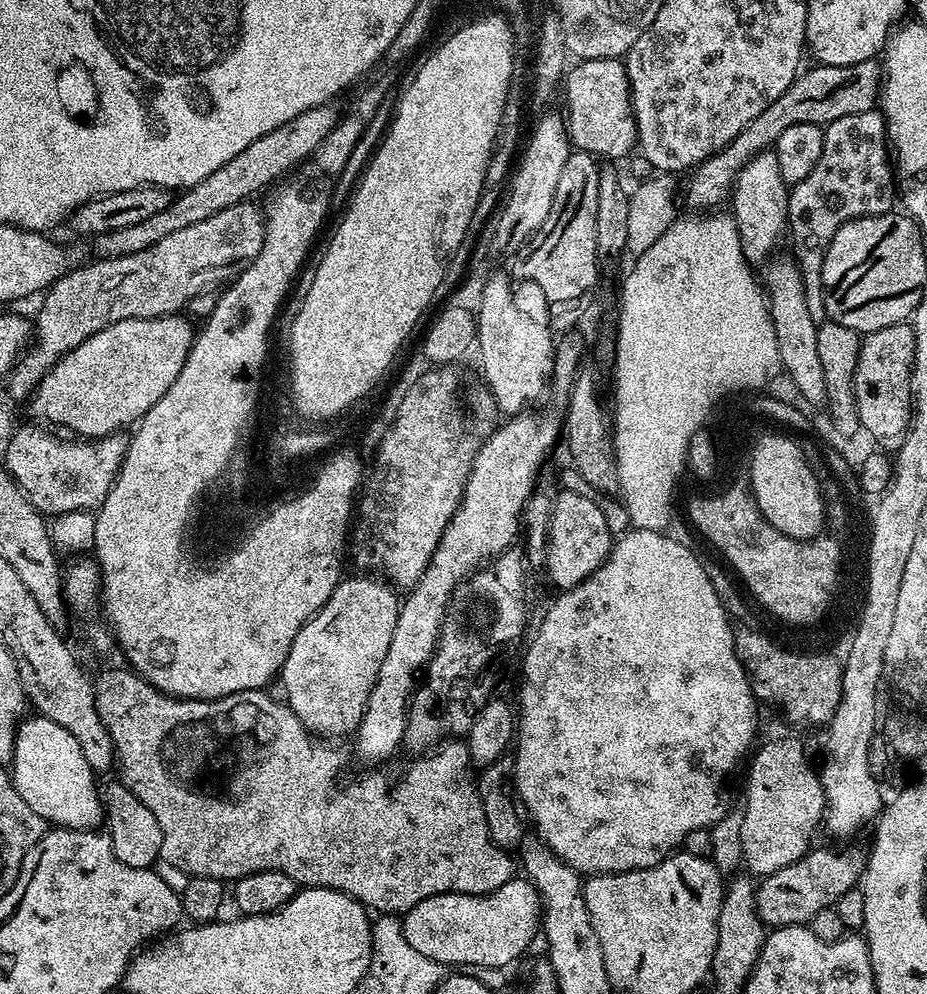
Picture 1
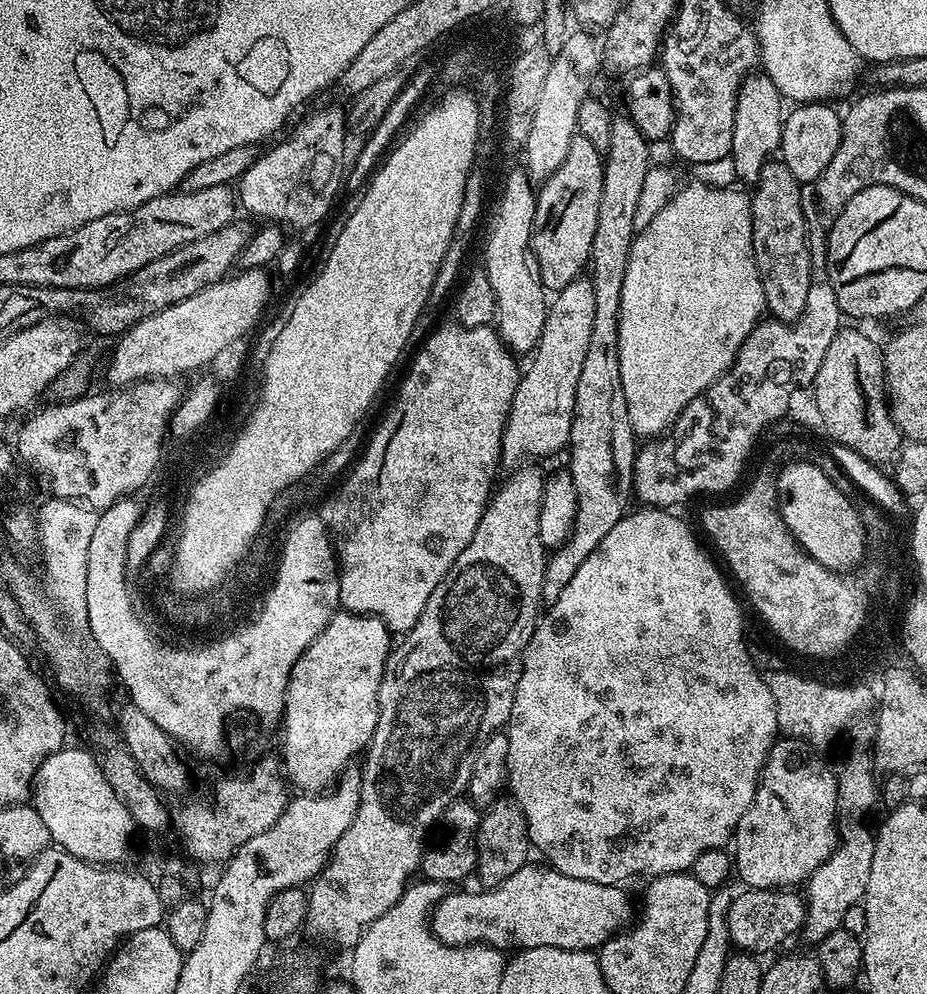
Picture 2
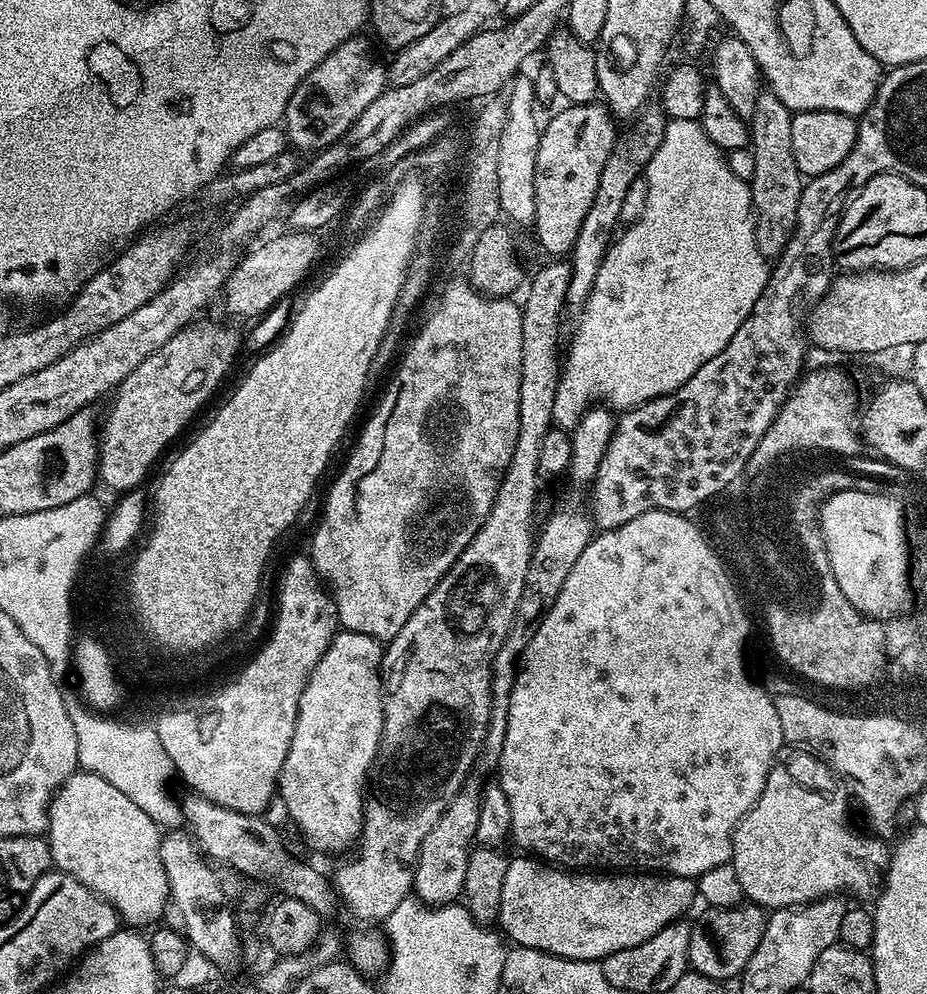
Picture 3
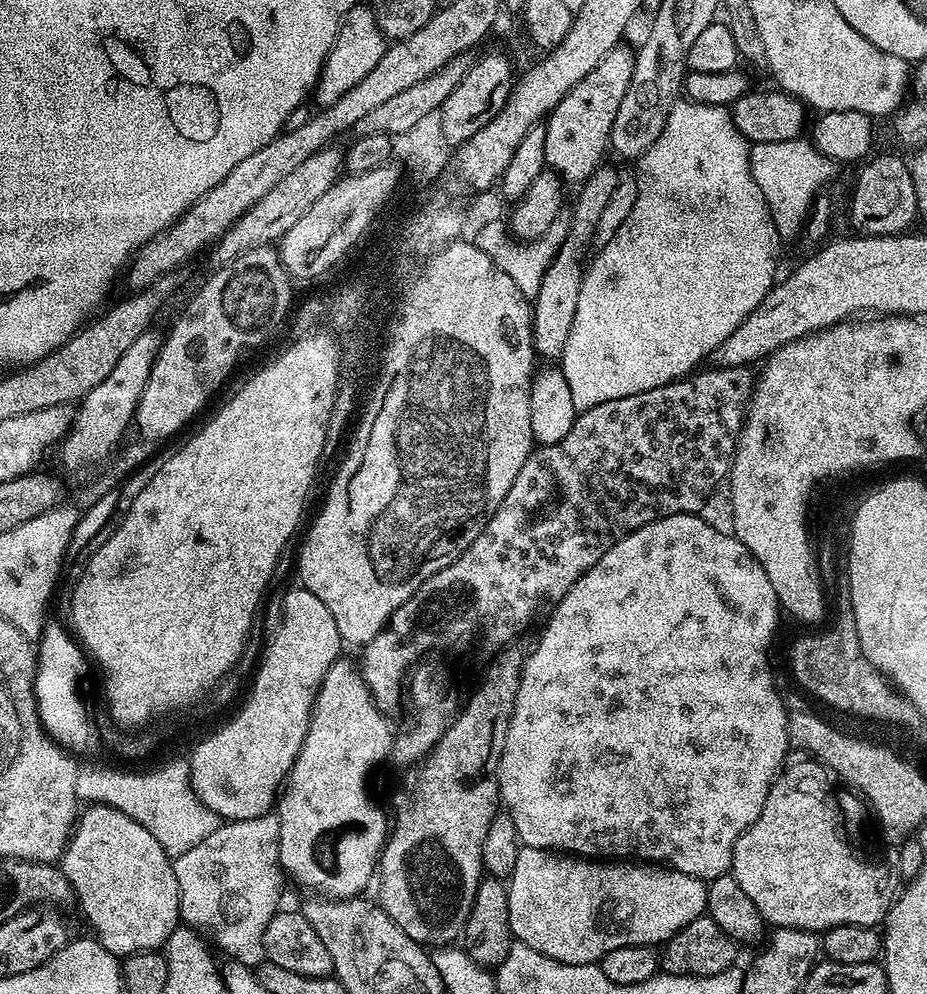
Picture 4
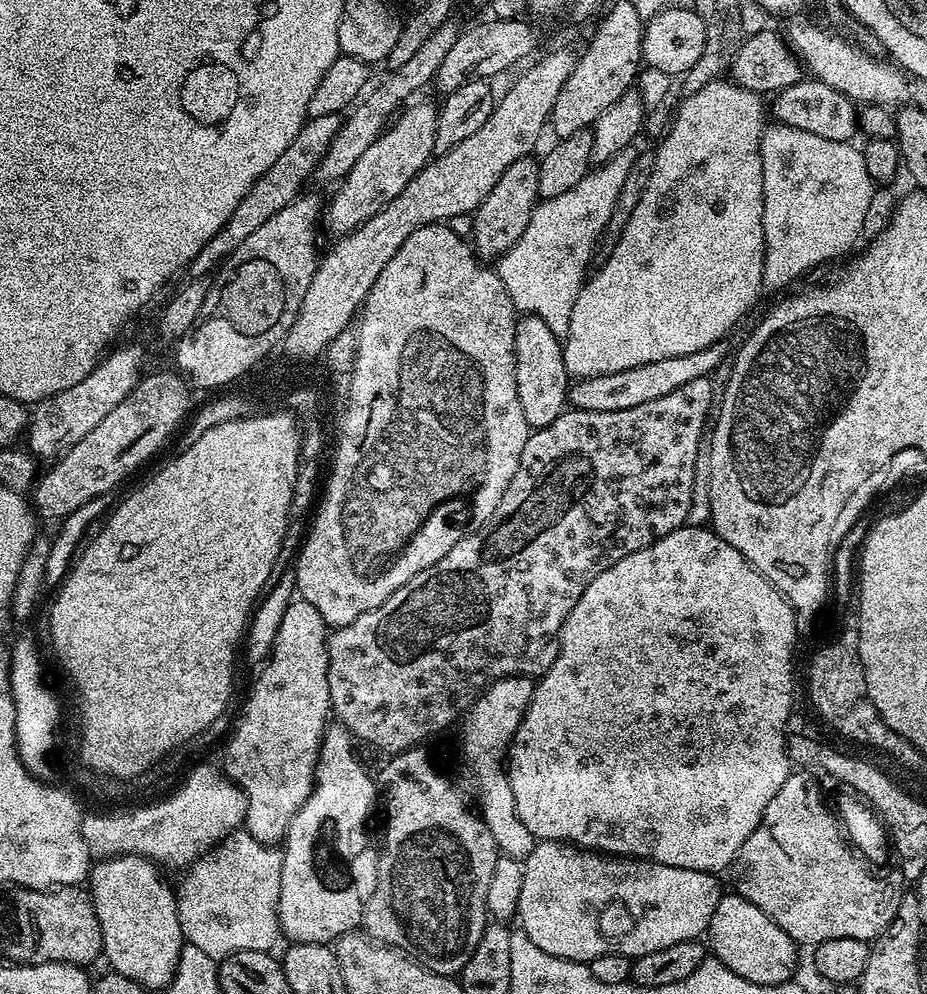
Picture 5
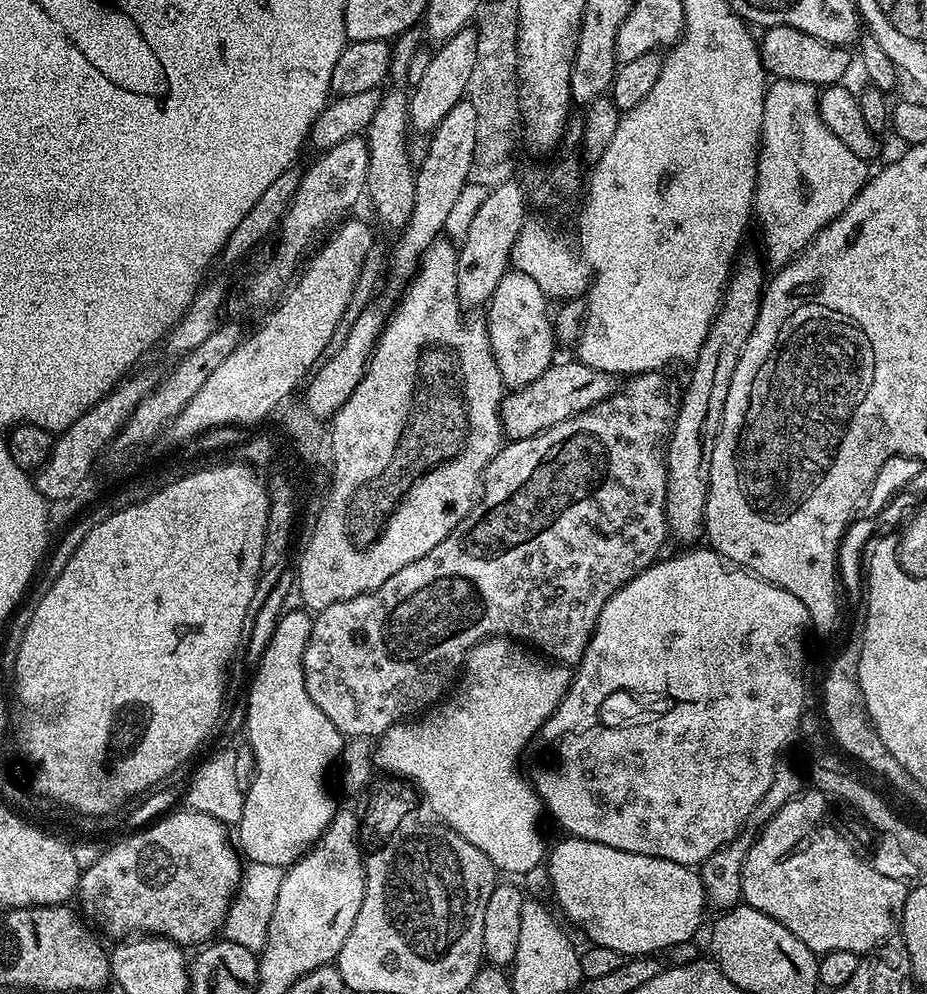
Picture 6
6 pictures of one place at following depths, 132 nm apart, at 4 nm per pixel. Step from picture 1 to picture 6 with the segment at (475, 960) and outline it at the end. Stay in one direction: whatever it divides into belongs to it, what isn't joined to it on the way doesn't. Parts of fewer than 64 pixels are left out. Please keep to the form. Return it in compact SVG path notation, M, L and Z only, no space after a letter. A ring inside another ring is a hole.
M568 836L567 838L563 838L564 840L560 840L557 842L556 845L551 845L550 851L547 853L546 856L546 867L548 869L549 874L549 882L551 884L551 895L553 897L556 896L556 904L558 907L564 911L564 916L566 919L569 920L570 923L573 924L576 928L581 928L582 931L585 932L586 935L589 936L589 941L592 944L597 944L598 946L606 946L610 950L618 950L621 956L625 958L631 958L633 956L650 956L653 954L660 954L660 951L663 950L671 950L674 946L678 946L679 944L687 944L689 941L693 939L692 935L695 934L696 931L700 928L700 923L704 920L704 908L706 909L706 897L704 894L704 884L700 880L700 873L697 871L695 867L686 865L686 864L679 864L678 862L670 862L666 858L654 858L653 856L647 856L646 854L630 854L626 850L614 850L614 846L602 846L598 842L590 842L589 840L583 840L582 838L578 838L577 836Z

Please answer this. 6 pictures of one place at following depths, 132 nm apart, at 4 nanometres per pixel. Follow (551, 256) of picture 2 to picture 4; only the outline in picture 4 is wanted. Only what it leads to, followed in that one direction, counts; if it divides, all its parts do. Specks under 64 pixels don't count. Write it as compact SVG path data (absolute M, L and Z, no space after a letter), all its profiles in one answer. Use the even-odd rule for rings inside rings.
M621 42L610 50L598 66L569 90L546 117L546 165L565 185L579 186L596 168L601 167L604 151L610 148L610 137L618 106L634 74L635 51Z

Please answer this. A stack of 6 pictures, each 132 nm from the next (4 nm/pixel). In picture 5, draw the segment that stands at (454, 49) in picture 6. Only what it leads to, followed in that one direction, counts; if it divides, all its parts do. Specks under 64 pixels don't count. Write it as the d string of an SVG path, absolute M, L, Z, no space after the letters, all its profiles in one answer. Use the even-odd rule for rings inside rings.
M412 102L407 105L389 123L384 132L376 141L374 146L354 162L344 179L339 181L336 193L332 201L326 204L326 224L333 232L333 237L345 236L352 232L362 222L366 222L378 214L391 200L398 198L402 190L418 173L424 169L433 159L436 152L436 131L438 130L438 108L432 104L416 104Z

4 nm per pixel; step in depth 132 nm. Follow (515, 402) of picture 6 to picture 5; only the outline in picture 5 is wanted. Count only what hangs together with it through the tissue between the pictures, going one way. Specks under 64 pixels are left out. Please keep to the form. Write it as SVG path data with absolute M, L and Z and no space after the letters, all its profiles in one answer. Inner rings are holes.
M721 342L706 346L706 350L696 350L694 354L682 354L678 358L662 358L662 362L646 362L642 366L634 366L630 370L618 370L601 376L586 376L577 379L568 389L568 404L581 412L605 412L606 410L630 410L630 406L642 406L642 402L654 402L654 398L662 398L672 393L686 382L694 382L694 378L711 377L712 371L728 356L727 343Z

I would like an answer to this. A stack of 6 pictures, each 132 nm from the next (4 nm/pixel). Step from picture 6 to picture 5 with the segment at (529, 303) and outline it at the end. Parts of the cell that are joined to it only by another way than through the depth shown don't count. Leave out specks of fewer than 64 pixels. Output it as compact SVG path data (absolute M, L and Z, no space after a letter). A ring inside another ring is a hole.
M521 315L516 321L514 334L514 358L516 359L516 381L518 402L522 402L522 414L526 414L529 429L550 426L554 418L566 411L570 377L564 365L562 342L546 327L546 322L537 316Z

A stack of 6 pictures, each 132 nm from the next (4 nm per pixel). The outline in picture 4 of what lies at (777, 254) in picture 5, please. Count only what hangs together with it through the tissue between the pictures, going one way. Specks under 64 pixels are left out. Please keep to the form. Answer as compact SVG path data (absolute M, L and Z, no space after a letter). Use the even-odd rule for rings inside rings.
M808 138L753 144L748 157L750 174L754 182L758 182L758 190L762 190L766 206L770 206L774 226L780 231L781 237L796 236L799 232L801 235L808 213L817 199L815 196L831 182L832 175L838 171L837 165L823 156Z

